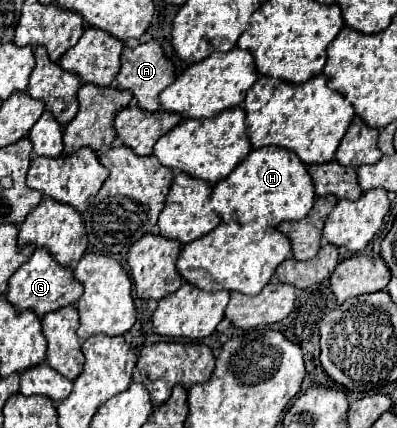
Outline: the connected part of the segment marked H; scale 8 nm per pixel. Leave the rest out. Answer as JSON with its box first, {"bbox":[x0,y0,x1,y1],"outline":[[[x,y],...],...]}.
{"bbox":[212,147,314,227],"outline":[[[282,147],[252,149],[250,155],[212,189],[212,207],[222,221],[266,223],[278,227],[282,221],[302,219],[314,205],[314,183],[300,157]]]}

